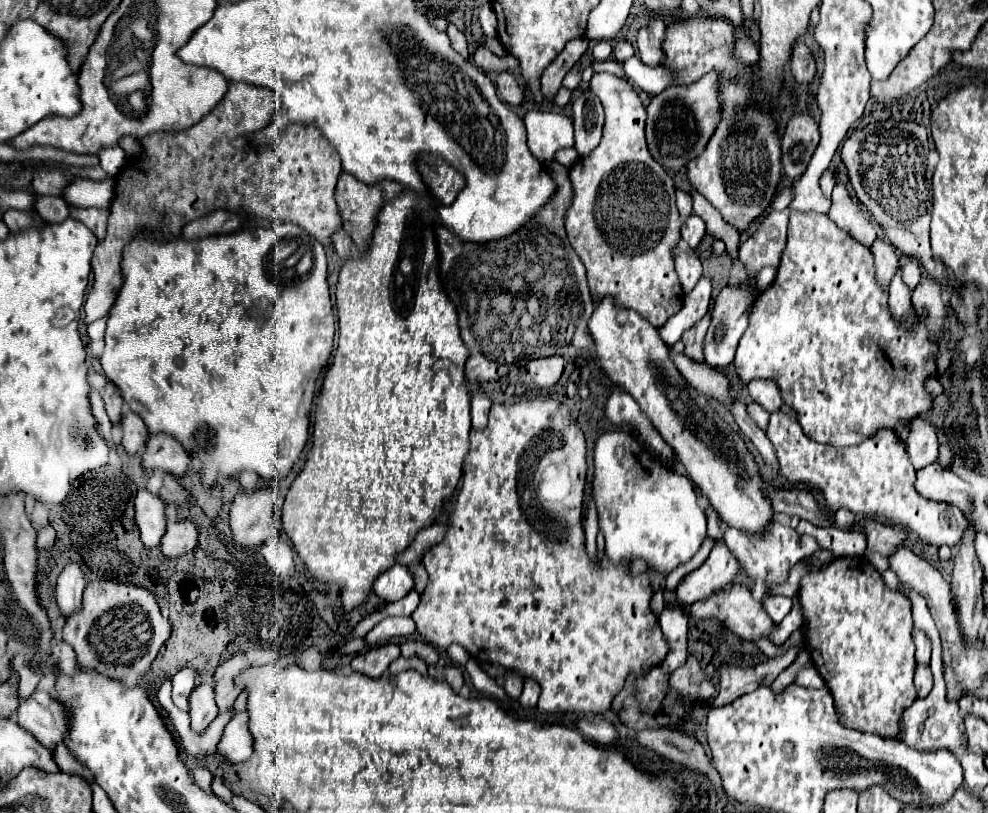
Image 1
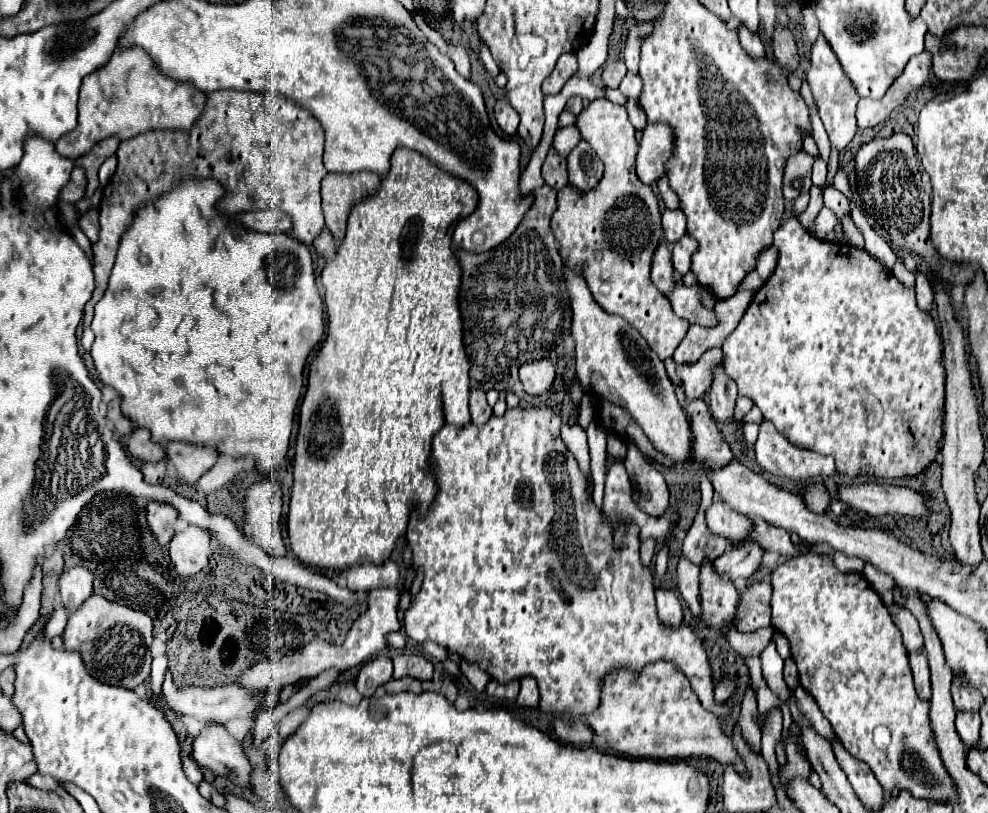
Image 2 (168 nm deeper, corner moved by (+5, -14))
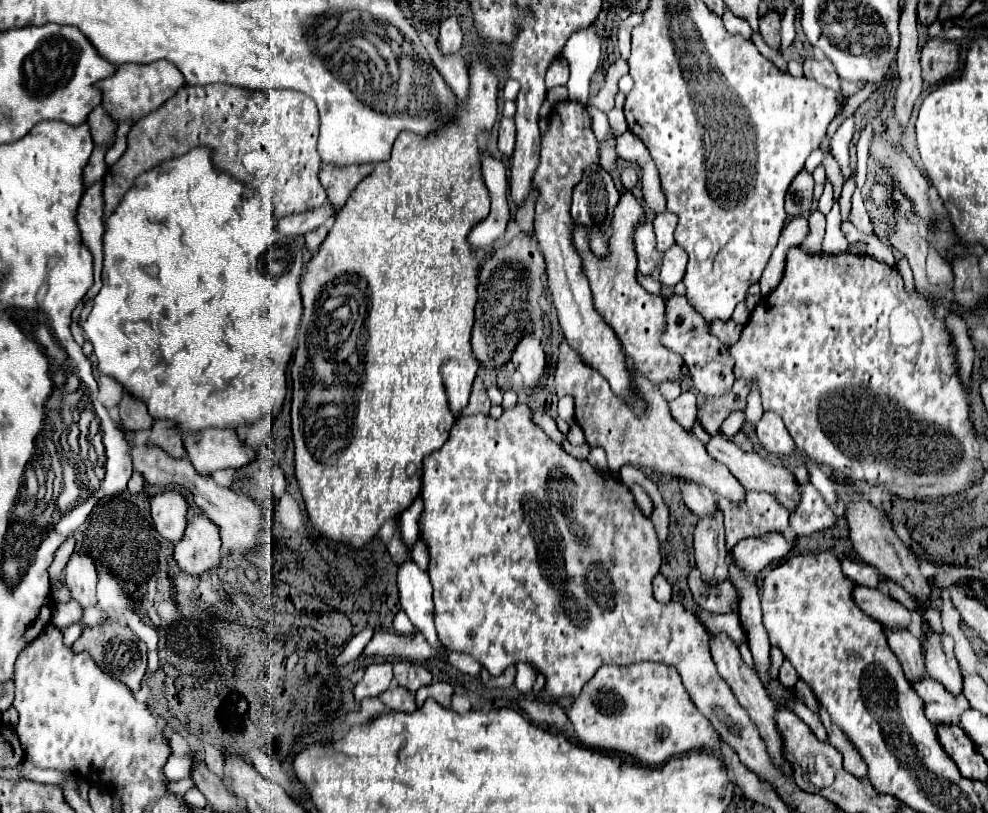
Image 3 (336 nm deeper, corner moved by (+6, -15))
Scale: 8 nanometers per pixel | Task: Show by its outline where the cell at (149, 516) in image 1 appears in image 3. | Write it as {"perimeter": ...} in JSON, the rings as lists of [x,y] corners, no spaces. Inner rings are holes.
{"perimeter":[[[166,491],[150,499],[154,527],[166,541],[180,541],[186,527],[186,509],[188,505],[184,497],[174,491]]]}

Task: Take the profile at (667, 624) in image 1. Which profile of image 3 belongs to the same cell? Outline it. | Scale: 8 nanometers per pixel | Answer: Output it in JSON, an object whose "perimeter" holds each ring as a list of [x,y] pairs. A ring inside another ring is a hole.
{"perimeter":[[[658,573],[654,579],[654,597],[658,603],[670,603],[670,599],[672,599],[670,583],[666,581],[666,577],[662,573]]]}

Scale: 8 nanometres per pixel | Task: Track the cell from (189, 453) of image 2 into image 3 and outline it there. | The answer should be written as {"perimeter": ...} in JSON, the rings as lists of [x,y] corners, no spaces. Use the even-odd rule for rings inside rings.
{"perimeter":[[[208,429],[184,435],[186,457],[198,475],[212,475],[218,469],[238,469],[254,459],[254,451],[246,447],[232,429]]]}

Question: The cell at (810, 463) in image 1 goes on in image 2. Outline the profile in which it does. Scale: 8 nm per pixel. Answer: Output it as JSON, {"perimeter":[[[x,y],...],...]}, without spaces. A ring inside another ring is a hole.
{"perimeter":[[[771,422],[761,424],[759,438],[755,442],[755,454],[757,454],[757,462],[763,468],[763,472],[767,472],[773,478],[779,478],[783,482],[793,482],[793,484],[801,484],[801,482],[807,484],[807,480],[809,482],[821,482],[821,480],[833,478],[837,474],[833,457],[793,446],[783,434],[779,434],[775,430],[775,426]]]}

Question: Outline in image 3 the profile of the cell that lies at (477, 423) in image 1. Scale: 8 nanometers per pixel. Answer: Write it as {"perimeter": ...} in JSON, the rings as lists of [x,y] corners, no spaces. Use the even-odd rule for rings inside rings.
{"perimeter":[[[474,381],[474,387],[472,387],[472,395],[470,395],[470,403],[468,407],[460,413],[460,415],[488,415],[490,411],[490,399],[488,399],[488,393],[486,393],[486,387],[482,385],[482,381]]]}

